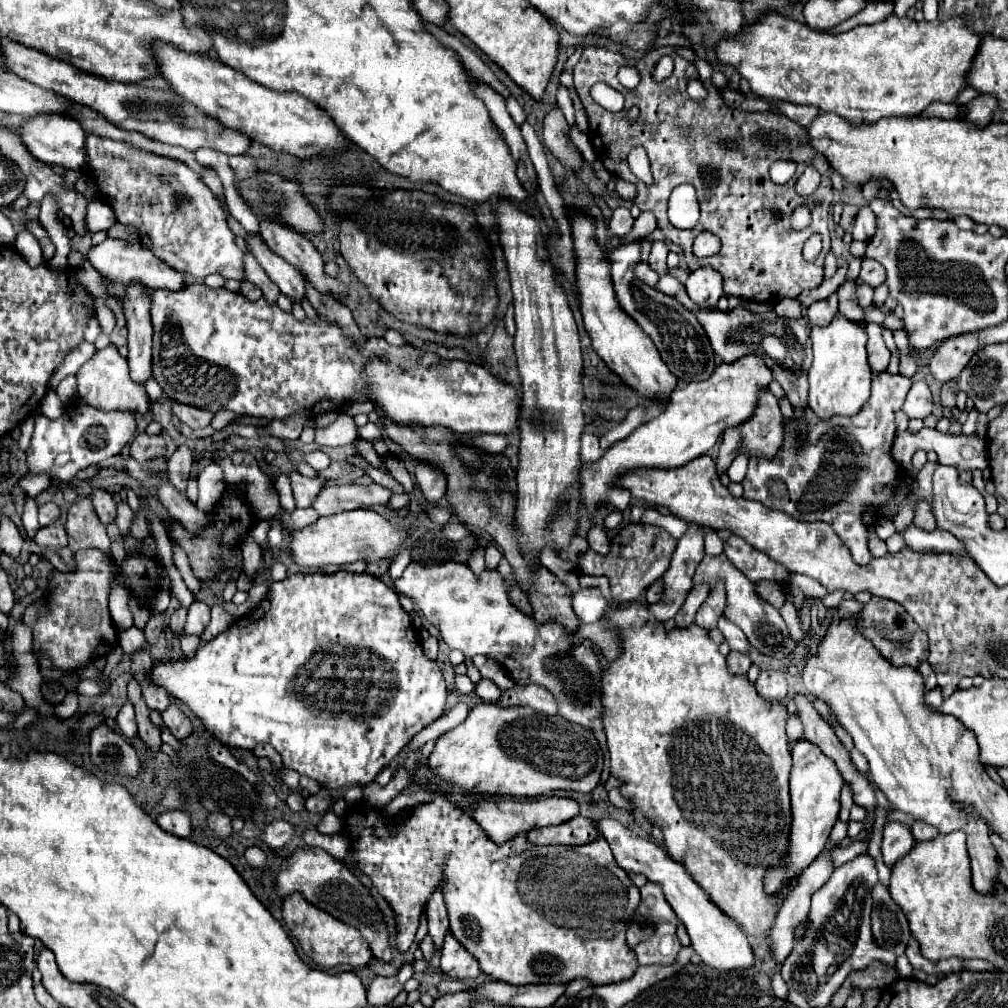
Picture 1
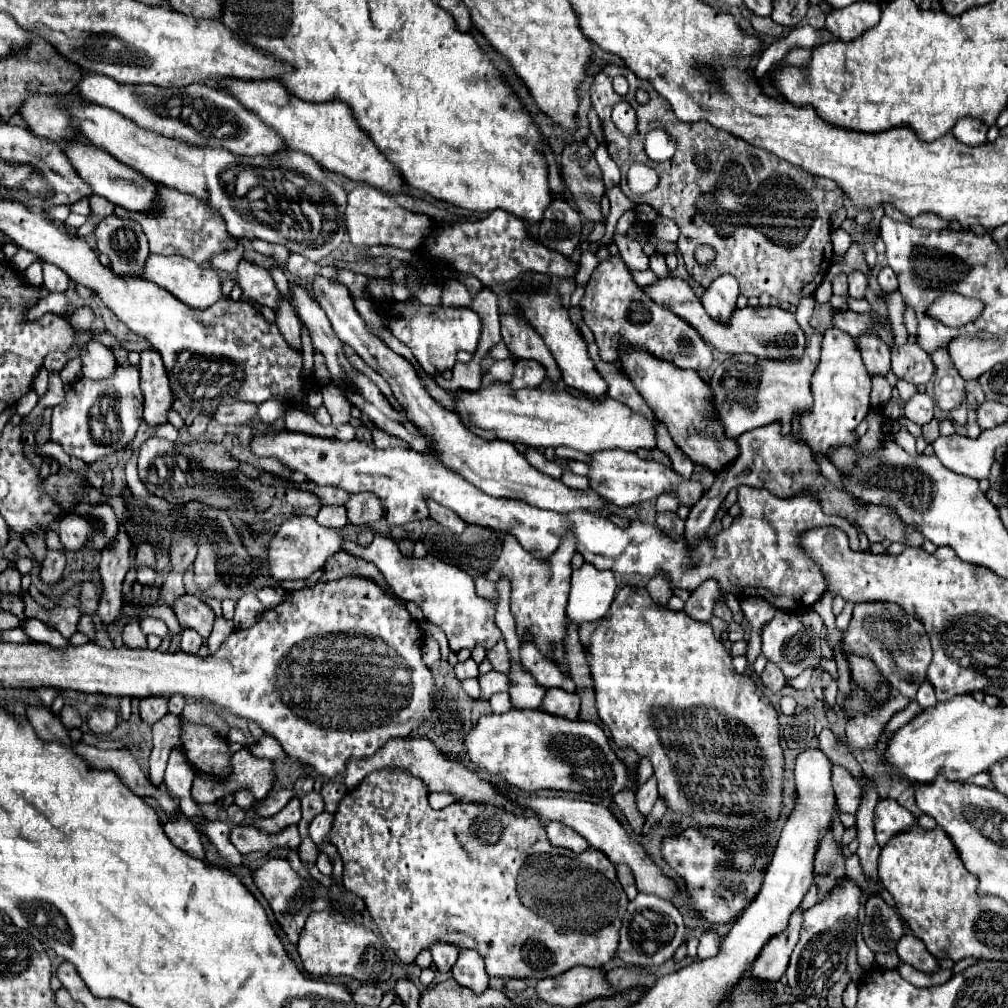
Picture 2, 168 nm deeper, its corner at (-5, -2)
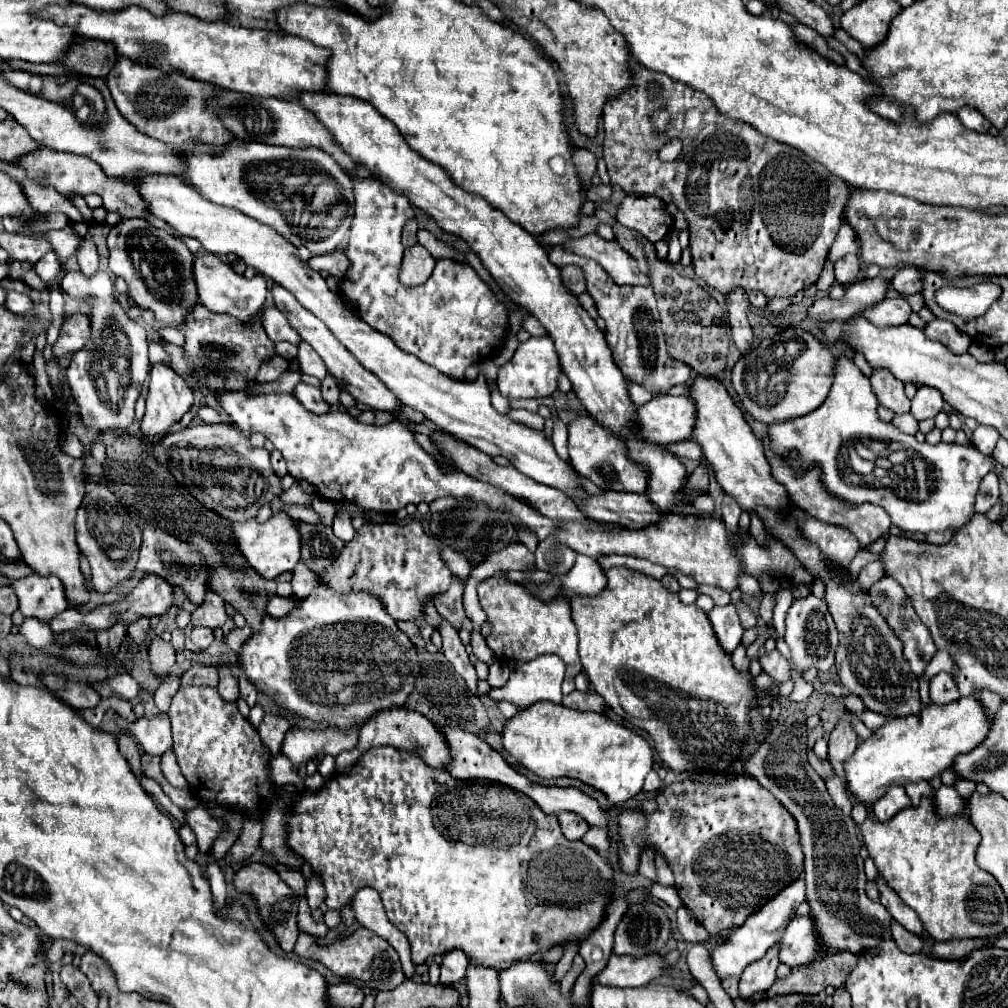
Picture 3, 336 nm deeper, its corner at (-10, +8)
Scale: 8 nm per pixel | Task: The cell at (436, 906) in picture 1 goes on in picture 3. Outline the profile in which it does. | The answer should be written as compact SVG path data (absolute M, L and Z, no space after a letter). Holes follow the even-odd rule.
M462 951L446 953L444 955L444 963L440 967L440 985L452 987L458 981L462 981L466 977L468 965L470 965L470 961L466 959L466 955Z

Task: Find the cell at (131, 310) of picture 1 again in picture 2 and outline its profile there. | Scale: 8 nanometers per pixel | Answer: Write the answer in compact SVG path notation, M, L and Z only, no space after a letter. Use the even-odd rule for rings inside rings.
M155 349L141 351L139 375L141 391L145 397L143 419L149 425L161 425L167 421L167 411L173 405L173 393L169 387L169 377L165 373L163 361Z

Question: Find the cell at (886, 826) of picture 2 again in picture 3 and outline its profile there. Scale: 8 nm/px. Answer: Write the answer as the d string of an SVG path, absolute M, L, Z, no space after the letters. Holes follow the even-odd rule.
M888 787L888 791L872 805L872 811L878 821L888 821L888 819L892 819L894 813L898 813L900 809L906 809L910 805L912 803L910 803L904 787Z

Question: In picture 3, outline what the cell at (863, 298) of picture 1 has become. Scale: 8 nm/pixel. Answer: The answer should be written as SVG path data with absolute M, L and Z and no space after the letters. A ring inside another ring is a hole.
M844 255L842 259L838 259L834 263L834 277L838 283L848 285L852 281L856 281L860 269L860 257L858 255Z

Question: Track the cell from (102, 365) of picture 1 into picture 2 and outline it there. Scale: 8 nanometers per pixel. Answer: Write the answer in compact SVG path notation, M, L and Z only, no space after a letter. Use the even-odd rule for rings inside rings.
M89 341L83 345L83 375L87 379L95 381L105 381L115 373L117 369L117 357L113 349L105 347L99 341Z

